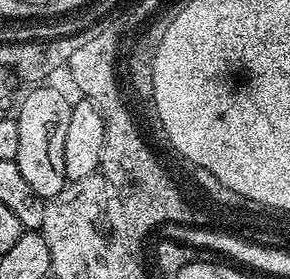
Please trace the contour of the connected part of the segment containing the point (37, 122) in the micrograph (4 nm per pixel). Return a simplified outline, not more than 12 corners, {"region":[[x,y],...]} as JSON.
{"region":[[30,89],[18,107],[16,165],[48,200],[66,188],[71,100]]}

